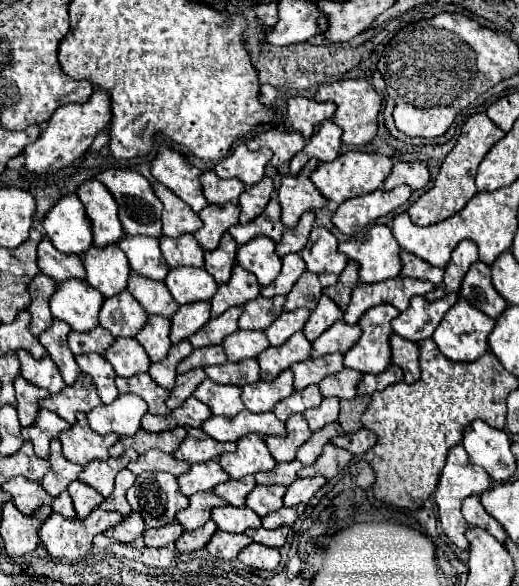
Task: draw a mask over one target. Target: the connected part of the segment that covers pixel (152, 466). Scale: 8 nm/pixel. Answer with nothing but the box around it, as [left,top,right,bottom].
[127,450,191,476]

